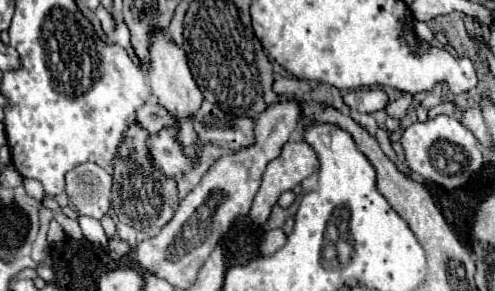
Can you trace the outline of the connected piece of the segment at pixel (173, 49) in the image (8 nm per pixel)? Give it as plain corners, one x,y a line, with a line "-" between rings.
155,29
153,37
151,37
151,47
149,47
149,83
151,83
151,93
157,97
157,103
169,111
169,115
177,121
177,143
183,147
183,153
189,159
195,159
201,141
193,129
193,113
197,113
197,109
203,103
203,93
199,91
197,83
193,81
193,75
189,71
185,53
159,29

